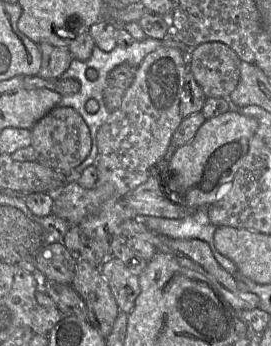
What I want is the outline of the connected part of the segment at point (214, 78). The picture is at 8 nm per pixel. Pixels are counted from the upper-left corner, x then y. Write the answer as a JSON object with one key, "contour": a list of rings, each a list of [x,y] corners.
{"contour":[[[207,42],[190,49],[189,68],[207,98],[227,99],[240,79],[241,60],[227,45]]]}

